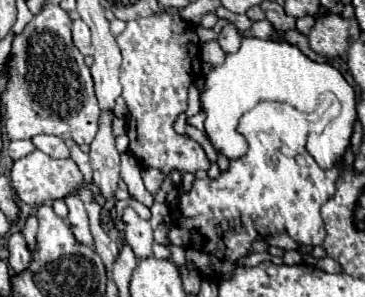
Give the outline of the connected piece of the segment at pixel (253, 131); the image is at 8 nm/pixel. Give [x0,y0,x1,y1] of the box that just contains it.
[172,102,340,276]

